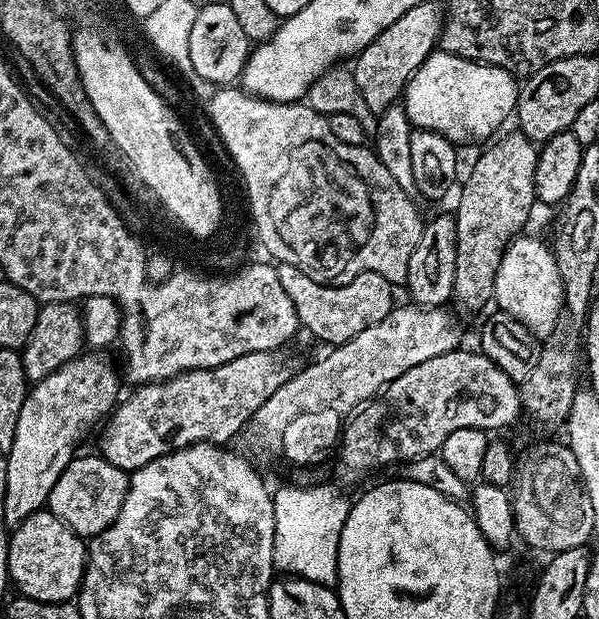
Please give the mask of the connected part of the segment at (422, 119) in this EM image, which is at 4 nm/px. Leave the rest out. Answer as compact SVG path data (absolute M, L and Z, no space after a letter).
M435 49L409 79L403 106L414 128L446 135L454 145L462 145L468 139L496 136L505 118L517 110L518 90L518 76L507 69Z

